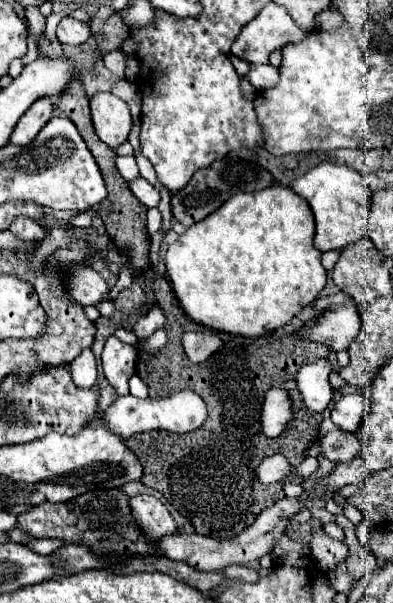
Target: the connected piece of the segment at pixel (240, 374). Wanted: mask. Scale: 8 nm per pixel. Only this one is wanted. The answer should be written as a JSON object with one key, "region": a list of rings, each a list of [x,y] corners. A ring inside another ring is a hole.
{"region":[[[169,312],[165,316],[165,332],[169,340],[165,348],[155,354],[139,348],[137,374],[149,386],[151,396],[167,396],[179,392],[181,388],[197,392],[205,400],[209,416],[199,430],[185,434],[165,430],[141,432],[139,436],[129,438],[127,446],[143,464],[145,472],[141,482],[159,490],[193,524],[197,534],[211,538],[235,538],[249,528],[265,508],[285,498],[283,486],[287,482],[305,484],[305,478],[293,474],[265,486],[257,480],[255,470],[263,458],[273,454],[283,454],[291,466],[297,466],[303,460],[309,442],[317,440],[321,416],[311,416],[305,410],[295,384],[295,374],[303,364],[325,358],[329,348],[325,344],[305,340],[305,328],[315,324],[315,320],[309,320],[299,332],[285,334],[265,346],[247,342],[243,336],[227,334],[223,348],[215,352],[215,356],[203,364],[191,364],[181,346],[183,328]],[[273,386],[287,390],[293,402],[293,420],[277,438],[263,436],[259,426],[259,412],[263,408],[265,394]]]}

